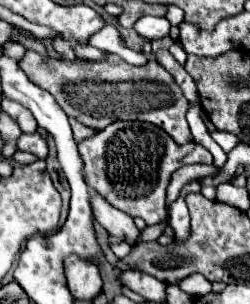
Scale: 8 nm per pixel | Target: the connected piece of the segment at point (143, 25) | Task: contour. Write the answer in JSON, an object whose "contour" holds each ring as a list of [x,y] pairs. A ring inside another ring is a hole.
{"contour":[[[141,16],[139,22],[135,22],[135,32],[147,40],[157,40],[157,38],[165,38],[169,34],[171,24],[165,18],[159,16]]]}

